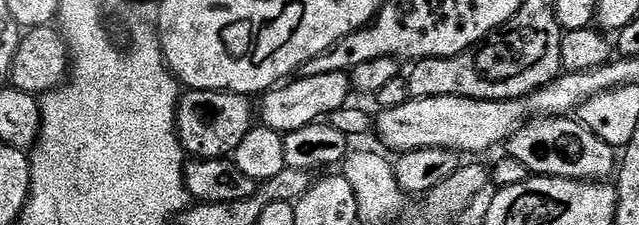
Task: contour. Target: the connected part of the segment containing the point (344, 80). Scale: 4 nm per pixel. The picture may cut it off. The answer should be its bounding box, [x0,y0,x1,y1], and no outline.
[257,72,353,136]

